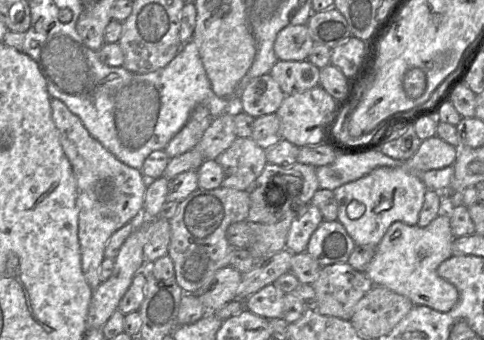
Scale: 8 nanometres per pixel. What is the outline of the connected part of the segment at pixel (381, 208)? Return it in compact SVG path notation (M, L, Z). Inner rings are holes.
M438 136L422 141L418 151L399 166L382 166L366 176L335 189L338 204L337 221L347 230L356 245L376 247L392 223L401 221L417 225L425 193L428 188L420 179L420 173L453 166L460 147L455 147Z

